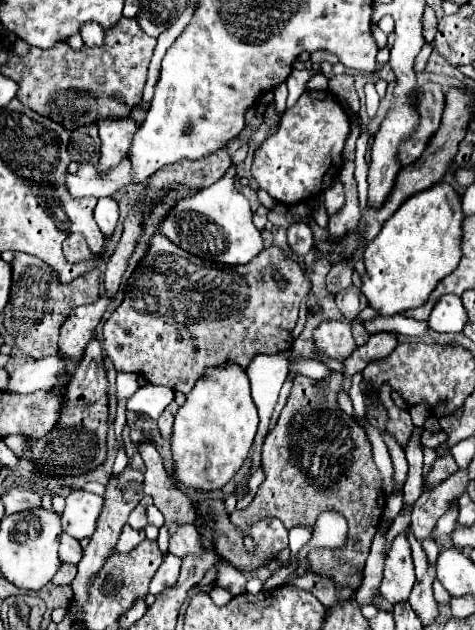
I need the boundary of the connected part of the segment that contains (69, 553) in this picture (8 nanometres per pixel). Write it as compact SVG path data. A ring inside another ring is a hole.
M63 534L61 548L59 548L59 558L63 562L69 562L69 564L79 564L81 556L83 556L83 548L81 548L79 540L71 538L69 534Z

